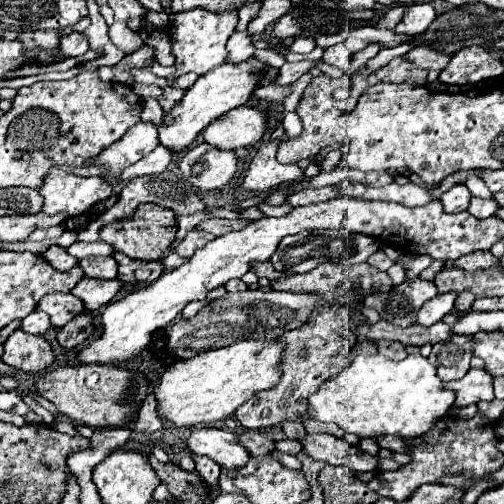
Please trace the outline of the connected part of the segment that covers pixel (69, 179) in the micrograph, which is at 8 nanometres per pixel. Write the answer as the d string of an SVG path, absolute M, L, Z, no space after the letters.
M50 168L48 176L44 178L44 184L38 188L40 196L44 198L44 206L42 212L46 214L58 214L58 212L66 212L68 216L80 216L84 214L90 206L106 200L112 196L112 186L108 186L100 176L74 176L68 174L64 170L58 168Z

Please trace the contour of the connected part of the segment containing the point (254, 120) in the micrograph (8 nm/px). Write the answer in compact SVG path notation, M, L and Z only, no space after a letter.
M238 106L202 130L204 142L222 150L236 150L258 142L266 132L266 114L248 106Z

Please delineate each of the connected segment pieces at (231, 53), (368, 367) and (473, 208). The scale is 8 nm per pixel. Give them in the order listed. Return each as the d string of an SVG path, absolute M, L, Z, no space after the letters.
M234 32L226 44L228 50L228 62L232 64L242 64L254 54L254 46L250 40L248 32Z
M410 354L400 362L376 356L356 356L344 372L326 380L308 398L310 416L320 422L334 422L360 438L378 434L422 436L454 404L454 392L446 390L436 376L436 368L420 354Z
M474 196L468 212L470 212L472 216L476 216L476 218L488 218L488 216L492 216L498 208L500 208L500 206L498 206L498 202L496 202L494 198L476 198L476 196Z

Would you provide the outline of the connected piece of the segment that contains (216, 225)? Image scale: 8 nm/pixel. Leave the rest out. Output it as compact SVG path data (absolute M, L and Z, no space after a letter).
M212 218L212 220L206 220L206 222L200 222L198 228L214 234L214 236L222 236L222 234L228 234L232 230L238 230L238 228L244 228L248 224L248 220L226 220L226 218Z

